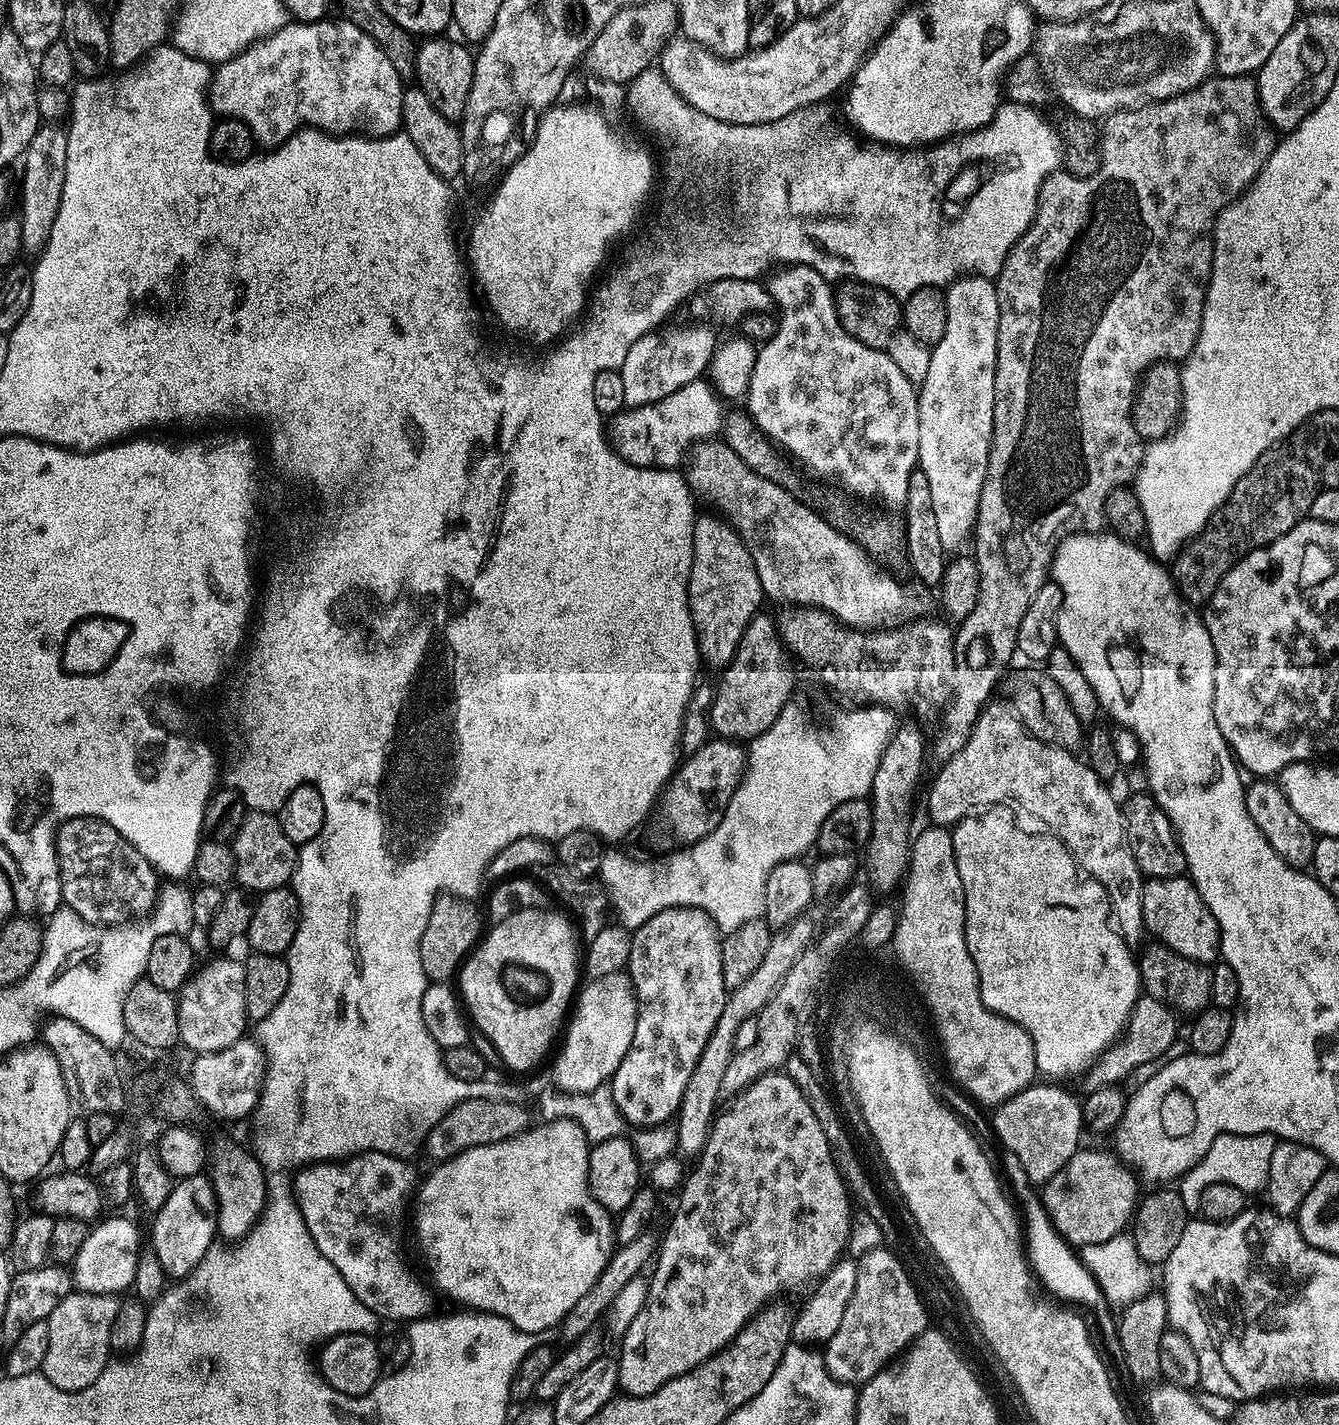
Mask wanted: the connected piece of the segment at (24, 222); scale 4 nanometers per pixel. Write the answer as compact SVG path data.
M44 122L30 138L28 151L22 157L24 177L20 180L20 212L18 219L22 226L22 242L27 251L39 253L48 241L54 218L60 209L62 186L66 178L66 142L68 133L59 123Z

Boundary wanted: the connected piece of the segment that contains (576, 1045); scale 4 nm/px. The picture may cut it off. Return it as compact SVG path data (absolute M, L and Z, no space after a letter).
M627 971L607 974L598 980L589 979L585 984L575 997L570 1019L562 1032L564 1045L552 1064L551 1083L563 1093L583 1094L605 1087L622 1058L626 1058L630 1042L634 1042L636 995Z

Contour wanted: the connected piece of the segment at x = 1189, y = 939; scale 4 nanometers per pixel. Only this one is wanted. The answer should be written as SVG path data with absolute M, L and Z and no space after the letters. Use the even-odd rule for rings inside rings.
M1187 875L1170 878L1148 878L1142 890L1142 918L1144 927L1153 932L1159 943L1199 964L1213 965L1220 956L1220 931L1210 906L1202 902L1202 894Z

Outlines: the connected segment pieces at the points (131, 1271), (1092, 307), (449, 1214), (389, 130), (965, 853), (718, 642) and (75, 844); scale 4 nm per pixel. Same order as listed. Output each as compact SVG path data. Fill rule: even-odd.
M124 1216L101 1219L95 1226L89 1227L86 1242L82 1242L82 1250L78 1250L70 1265L72 1283L79 1291L90 1294L128 1292L134 1282L141 1253L140 1232L134 1221Z
M1216 74L1181 96L1132 106L1107 117L1103 121L1100 137L1100 168L1093 176L1079 177L1073 176L1067 170L1057 170L1044 180L1032 224L1022 234L1020 241L1012 247L1002 270L994 278L998 294L994 430L986 478L980 491L980 512L976 516L974 529L974 557L981 574L980 593L973 612L966 619L959 621L954 632L954 666L950 670L952 697L944 708L944 717L941 718L936 733L930 736L930 743L926 748L926 760L929 765L939 766L950 762L950 758L954 758L954 754L958 754L958 750L962 750L962 746L970 742L970 734L974 730L976 720L991 701L988 699L991 698L1000 675L1007 670L1012 656L1017 655L1018 626L1022 626L1026 606L1034 602L1034 594L1038 594L1038 590L1042 590L1042 586L1049 583L1052 559L1056 557L1056 548L1060 541L1067 536L1075 536L1078 532L1099 533L1106 524L1104 507L1110 494L1116 488L1123 488L1135 481L1140 465L1144 462L1146 447L1132 421L1132 405L1136 403L1140 381L1152 365L1180 362L1191 354L1202 326L1204 299L1212 277L1212 232L1216 229L1216 217L1225 206L1239 200L1256 180L1256 175L1260 173L1272 153L1272 136L1274 137L1273 129L1260 110L1255 79L1251 75Z
M571 1120L550 1121L548 1123L540 1122L537 1123L537 1125L537 1128L536 1125L529 1127L527 1132L520 1132L518 1135L512 1136L508 1140L494 1142L490 1146L474 1146L474 1150L466 1150L454 1158L439 1161L439 1163L435 1165L436 1169L434 1169L433 1172L425 1178L425 1180L423 1177L423 1179L419 1181L418 1191L414 1196L414 1204L416 1200L416 1244L418 1247L420 1247L420 1252L422 1255L424 1255L424 1260L426 1263L428 1263L429 1270L432 1271L433 1285L431 1284L431 1287L435 1289L437 1293L440 1291L442 1295L449 1296L449 1298L452 1300L457 1300L457 1302L460 1303L457 1305L463 1306L465 1309L475 1310L477 1312L489 1312L495 1316L504 1316L518 1330L533 1334L548 1332L552 1327L555 1329L557 1326L562 1325L564 1322L564 1317L570 1314L570 1310L574 1309L574 1306L577 1305L578 1300L582 1298L582 1296L586 1294L588 1290L590 1290L591 1286L598 1282L599 1275L603 1273L604 1269L606 1269L607 1262L609 1259L611 1259L614 1253L613 1217L595 1198L593 1198L592 1193L588 1190L588 1153L590 1151L590 1143L587 1137L584 1136L583 1131L579 1128L579 1126Z
M347 18L332 19L317 20L315 24L289 22L278 29L274 35L268 36L265 40L257 41L249 46L245 52L240 52L233 60L228 60L226 63L219 65L215 69L210 85L210 106L212 110L221 117L246 122L246 126L250 126L250 130L254 134L257 145L263 146L268 150L278 147L282 142L286 142L291 138L293 132L305 127L305 125L310 128L318 128L322 132L352 134L359 129L356 127L361 124L364 127L361 129L365 133L374 136L392 135L393 132L401 127L402 94L406 87L405 81L398 74L398 70L394 70L394 62L390 62L390 58L386 58L386 54L374 42L374 38L370 38L370 34L366 34L358 26L354 26L351 20Z
M993 806L980 811L977 811L971 816L962 818L951 829L952 845L954 846L954 862L958 862L958 874L962 878L962 886L964 887L964 901L966 902L966 918L964 919L964 933L966 934L966 946L970 950L970 958L974 958L974 966L978 970L978 982L980 983L980 997L986 1007L994 1014L998 1014L1002 1018L1006 1018L1010 1022L1014 1022L1018 1026L1022 1026L1022 1030L1026 1030L1026 1034L1030 1034L1030 1038L1034 1042L1034 1058L1036 1059L1036 1070L1041 1077L1047 1078L1052 1082L1068 1082L1071 1076L1077 1076L1077 1078L1083 1077L1087 1073L1088 1069L1096 1063L1108 1047L1111 1044L1115 1044L1124 1034L1125 1028L1128 1027L1128 1020L1132 1017L1132 1011L1136 1005L1136 1001L1140 999L1142 995L1142 985L1140 983L1140 966L1137 957L1132 957L1133 949L1127 942L1124 941L1124 937L1120 935L1119 931L1114 927L1113 921L1110 919L1110 909L1108 907L1108 895L1103 886L1098 883L1097 880L1091 878L1084 878L1084 881L1080 884L1080 876L1082 877L1081 869L1078 867L1075 856L1067 846L1056 836L1051 834L1043 834L1039 836L1036 832L1027 832L1024 828L1019 828L1016 825L1016 816L1011 812L1013 809L1008 806Z
M697 515L692 539L692 565L688 579L688 605L692 611L692 621L696 627L696 641L700 647L700 658L705 665L713 664L717 670L732 663L738 650L738 642L742 642L742 634L750 626L750 622L761 611L760 600L765 599L764 591L758 578L758 570L754 566L754 558L744 544L744 539L736 533L735 528L723 515Z
M79 816L73 820L67 820L56 832L56 857L58 858L58 866L60 867L60 894L63 903L67 907L74 910L74 914L78 914L86 924L94 924L97 926L121 926L129 922L140 922L152 912L156 906L158 899L158 873L152 867L150 862L146 862L146 858L142 858L142 854L138 854L138 850L134 846L130 846L130 842L126 842L122 838L122 834L118 834L118 830L114 830L114 826L110 826L101 820L95 820L89 816Z

